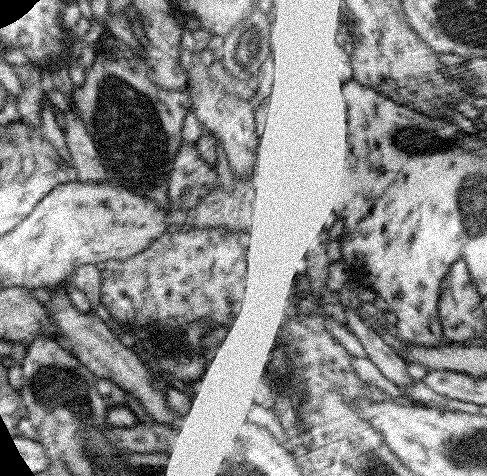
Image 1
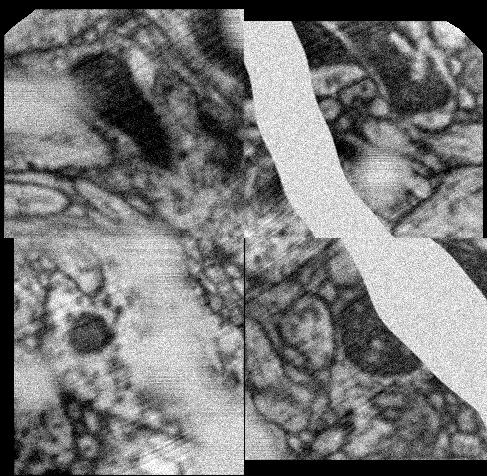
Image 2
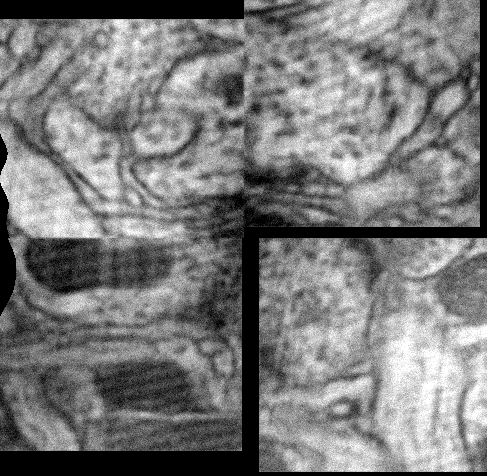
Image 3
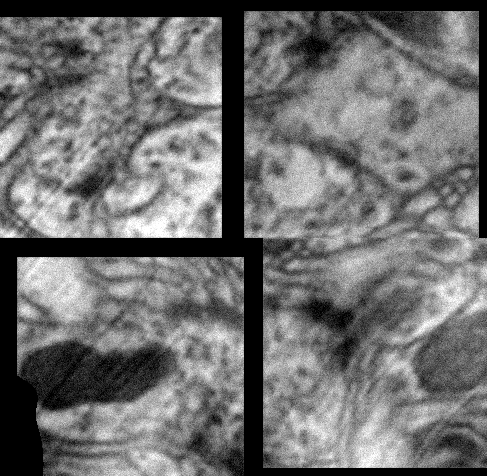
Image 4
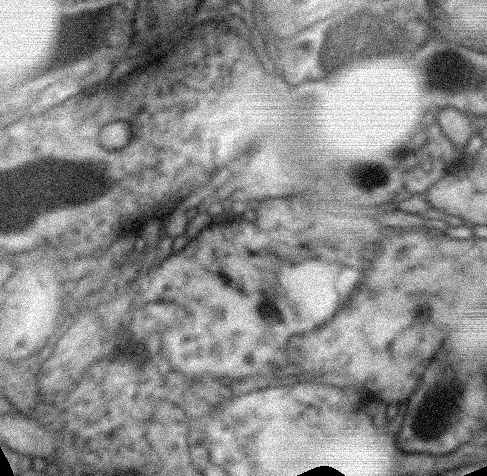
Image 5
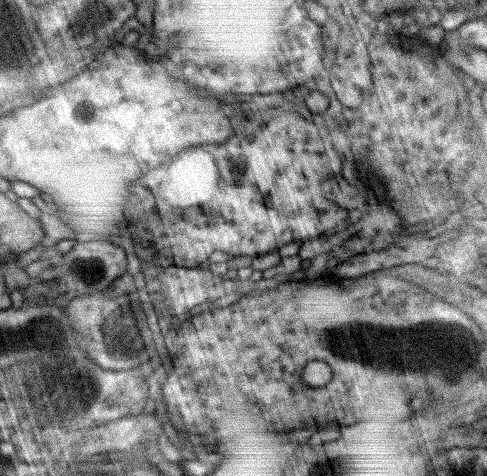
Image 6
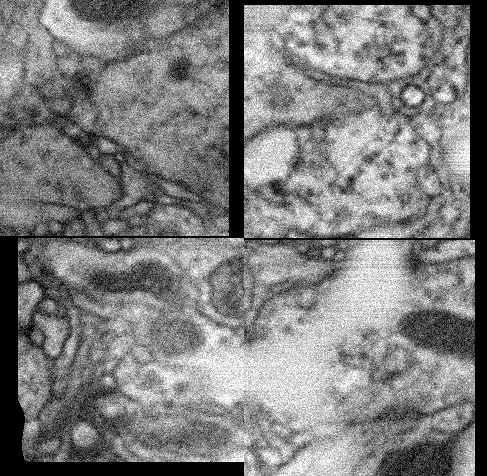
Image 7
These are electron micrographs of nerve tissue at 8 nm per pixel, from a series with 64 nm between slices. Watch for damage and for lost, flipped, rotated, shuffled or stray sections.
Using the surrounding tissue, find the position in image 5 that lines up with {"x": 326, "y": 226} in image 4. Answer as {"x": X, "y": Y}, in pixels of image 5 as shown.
{"x": 316, "y": 237}

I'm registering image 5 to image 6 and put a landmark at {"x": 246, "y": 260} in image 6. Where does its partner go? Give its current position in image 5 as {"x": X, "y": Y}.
{"x": 218, "y": 219}

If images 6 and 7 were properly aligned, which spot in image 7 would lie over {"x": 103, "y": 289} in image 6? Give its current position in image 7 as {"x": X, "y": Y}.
{"x": 213, "y": 242}

